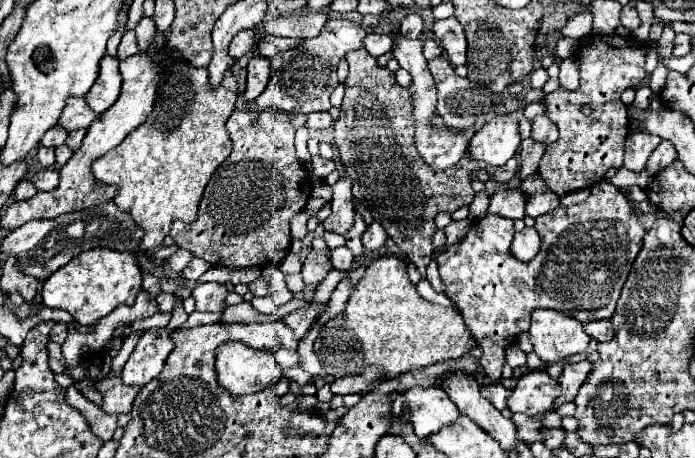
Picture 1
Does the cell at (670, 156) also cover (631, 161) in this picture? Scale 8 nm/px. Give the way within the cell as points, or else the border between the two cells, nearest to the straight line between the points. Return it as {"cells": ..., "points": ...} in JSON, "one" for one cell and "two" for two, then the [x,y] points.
{"cells":"two","points":[[646,169],[647,160],[649,159],[649,156],[651,156],[651,154],[657,149],[657,146],[661,144],[662,140]]}

